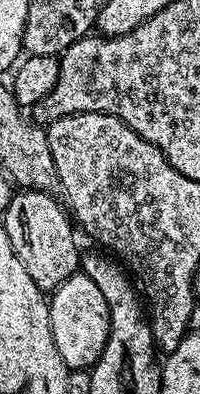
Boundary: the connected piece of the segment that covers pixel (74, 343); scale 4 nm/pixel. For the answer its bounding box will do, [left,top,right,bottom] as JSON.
[49,272,110,371]

